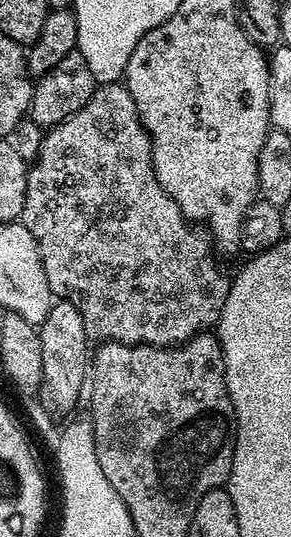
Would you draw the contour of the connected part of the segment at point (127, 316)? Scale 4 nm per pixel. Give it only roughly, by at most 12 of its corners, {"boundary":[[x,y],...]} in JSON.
{"boundary":[[124,82],[44,132],[19,222],[90,340],[176,347],[231,282]]}

